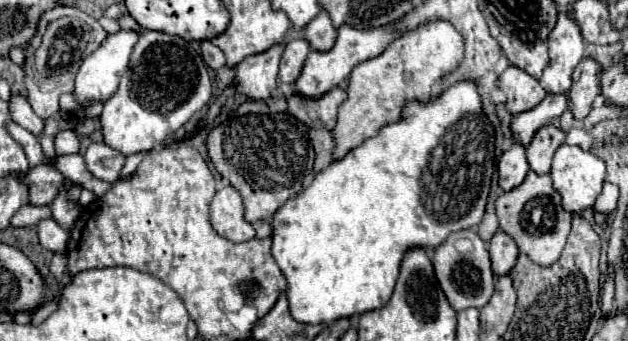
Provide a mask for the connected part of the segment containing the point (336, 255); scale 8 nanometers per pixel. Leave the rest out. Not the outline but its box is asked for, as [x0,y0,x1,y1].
[273,80,495,324]

